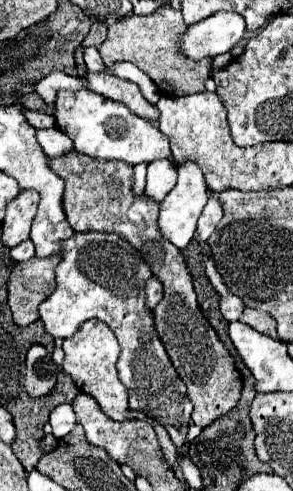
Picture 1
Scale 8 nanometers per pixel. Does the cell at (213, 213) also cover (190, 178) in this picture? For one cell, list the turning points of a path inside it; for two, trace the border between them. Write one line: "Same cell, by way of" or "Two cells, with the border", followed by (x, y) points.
Two cells, with the border (195, 238), (197, 224), (200, 215), (203, 213), (204, 207), (207, 205), (207, 202), (209, 201), (209, 198), (211, 196)

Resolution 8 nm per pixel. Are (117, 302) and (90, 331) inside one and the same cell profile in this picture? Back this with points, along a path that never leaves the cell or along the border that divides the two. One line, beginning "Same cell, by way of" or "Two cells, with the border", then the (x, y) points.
Two cells, with the border (64, 339), (74, 336), (76, 331), (78, 331), (78, 327), (81, 327), (85, 322), (97, 319), (105, 322), (113, 330), (118, 343)

